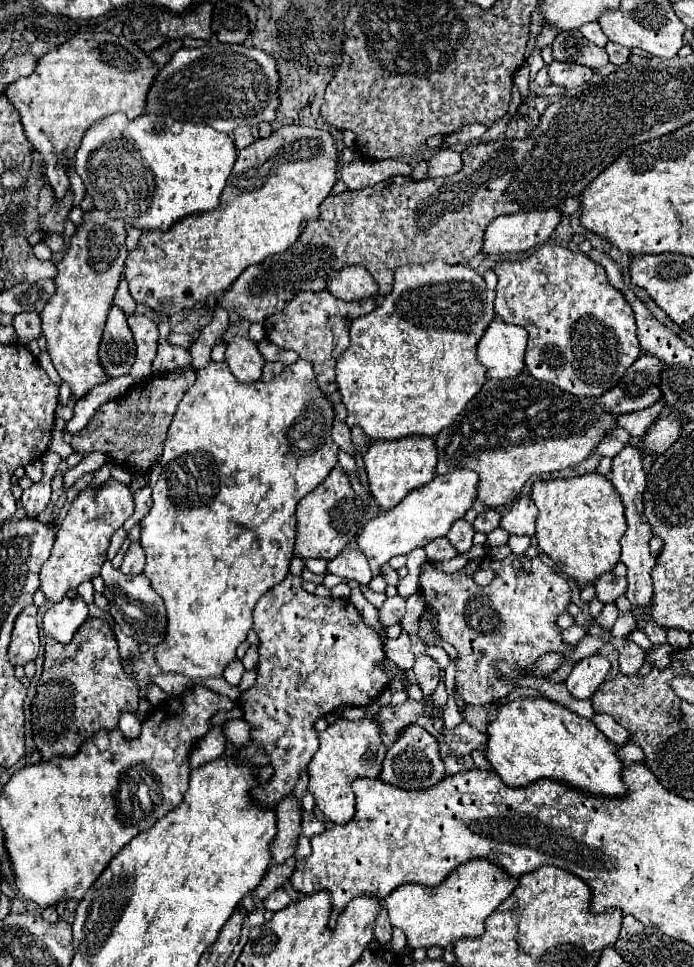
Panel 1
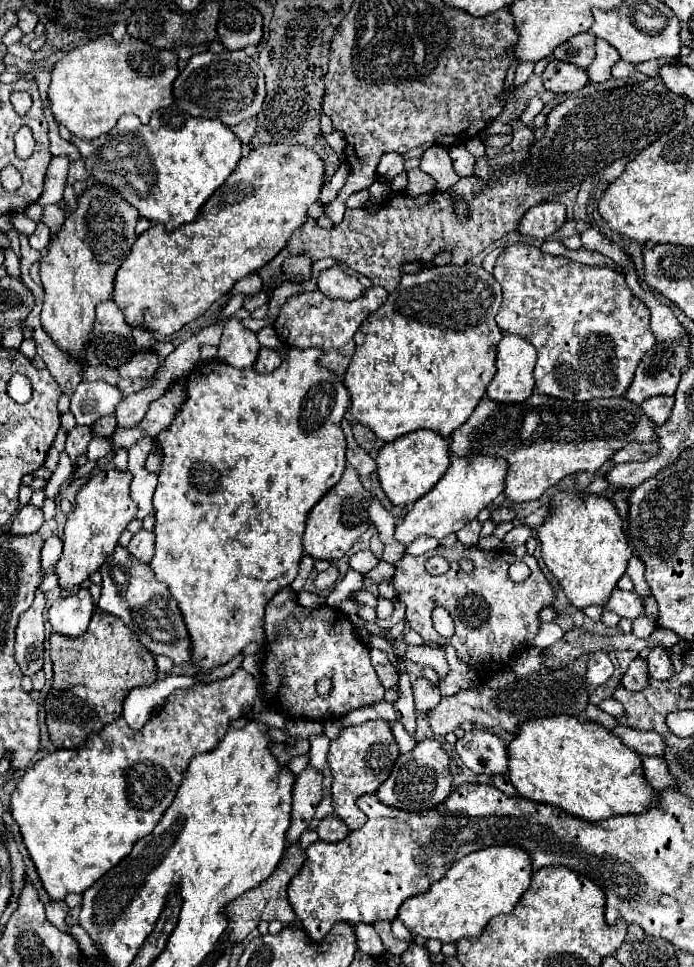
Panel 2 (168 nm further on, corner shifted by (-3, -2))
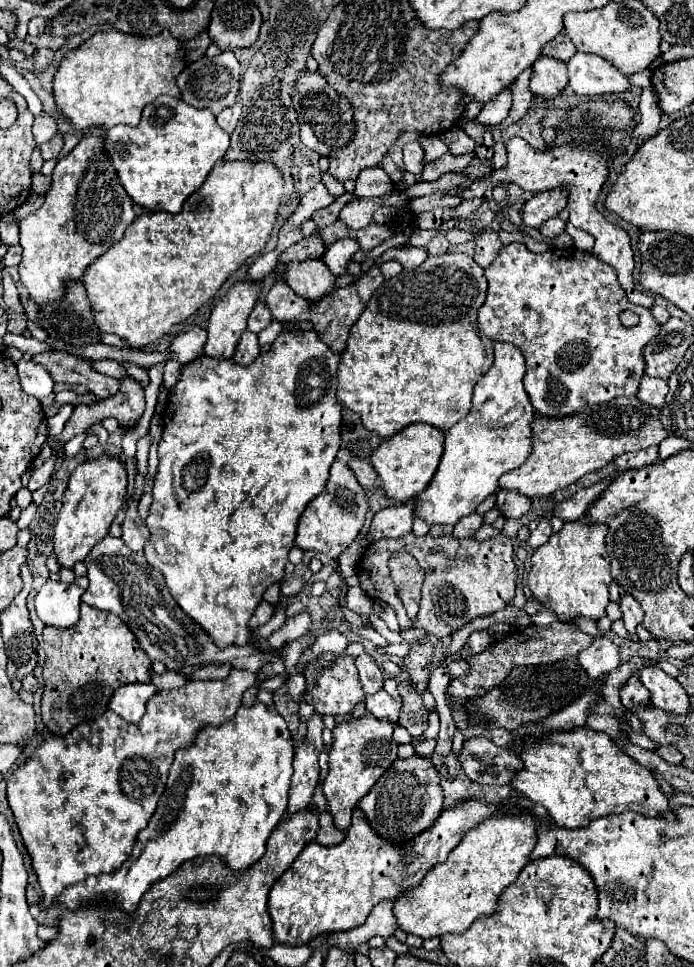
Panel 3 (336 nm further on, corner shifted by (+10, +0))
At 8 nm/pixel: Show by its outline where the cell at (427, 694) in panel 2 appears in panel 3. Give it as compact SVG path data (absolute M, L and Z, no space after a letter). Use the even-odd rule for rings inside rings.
M408 681L398 683L398 691L402 695L402 711L398 723L416 739L422 737L422 733L428 727L428 711L418 695L418 691Z

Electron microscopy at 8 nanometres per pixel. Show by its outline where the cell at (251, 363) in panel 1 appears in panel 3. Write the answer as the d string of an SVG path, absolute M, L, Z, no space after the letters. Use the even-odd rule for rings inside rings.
M236 283L212 309L208 321L208 341L204 353L212 359L232 359L240 335L246 331L246 319L256 303L258 283Z

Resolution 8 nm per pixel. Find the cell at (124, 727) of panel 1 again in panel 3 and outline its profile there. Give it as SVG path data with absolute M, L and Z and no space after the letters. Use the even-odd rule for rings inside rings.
M140 683L140 685L124 685L116 689L116 695L110 699L110 709L118 713L128 723L138 723L146 711L148 699L156 693L156 685Z

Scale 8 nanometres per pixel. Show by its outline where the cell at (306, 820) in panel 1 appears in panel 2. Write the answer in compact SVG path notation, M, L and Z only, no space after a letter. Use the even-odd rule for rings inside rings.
M331 813L331 815L327 815L325 819L319 821L317 833L319 833L321 841L337 843L337 841L343 841L349 835L349 827L339 819L337 813Z

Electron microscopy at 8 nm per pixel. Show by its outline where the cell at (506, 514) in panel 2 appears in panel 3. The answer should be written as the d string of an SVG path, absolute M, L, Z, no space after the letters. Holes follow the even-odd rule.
M500 489L496 493L496 507L502 511L504 519L518 519L530 509L530 499L516 493L516 491L504 491Z

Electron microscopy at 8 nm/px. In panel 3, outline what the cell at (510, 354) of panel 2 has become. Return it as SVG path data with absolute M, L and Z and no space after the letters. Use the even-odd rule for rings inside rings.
M494 343L494 363L490 371L476 383L472 397L472 411L460 419L454 427L446 431L444 453L438 465L438 471L430 485L416 497L414 515L426 521L428 525L454 525L460 517L474 513L474 509L492 493L498 491L498 477L506 471L512 471L524 463L530 453L530 421L534 407L524 391L522 377L526 373L524 355L512 343Z

